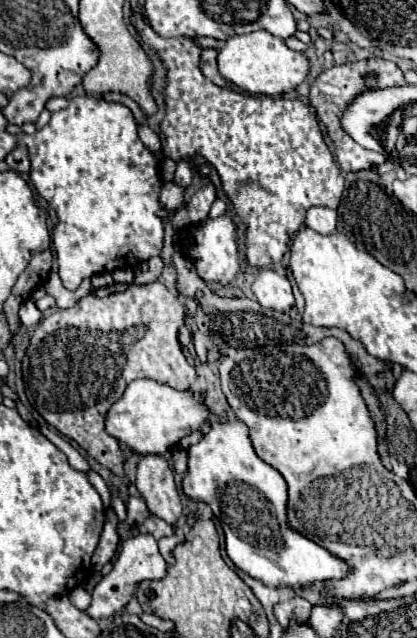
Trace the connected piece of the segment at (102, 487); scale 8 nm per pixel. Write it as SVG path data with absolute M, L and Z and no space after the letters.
M93 470L88 471L86 474L88 475L88 480L90 481L90 483L92 483L93 487L96 489L96 491L98 491L104 507L110 507L111 492L106 481L104 481L104 479Z

